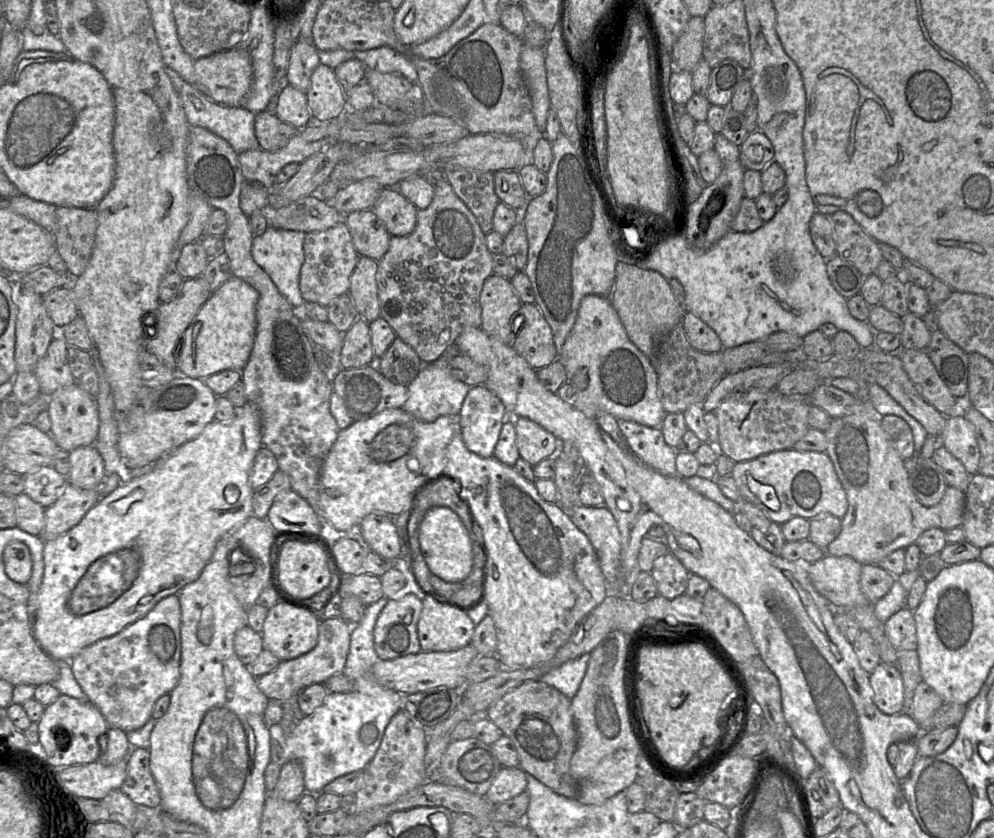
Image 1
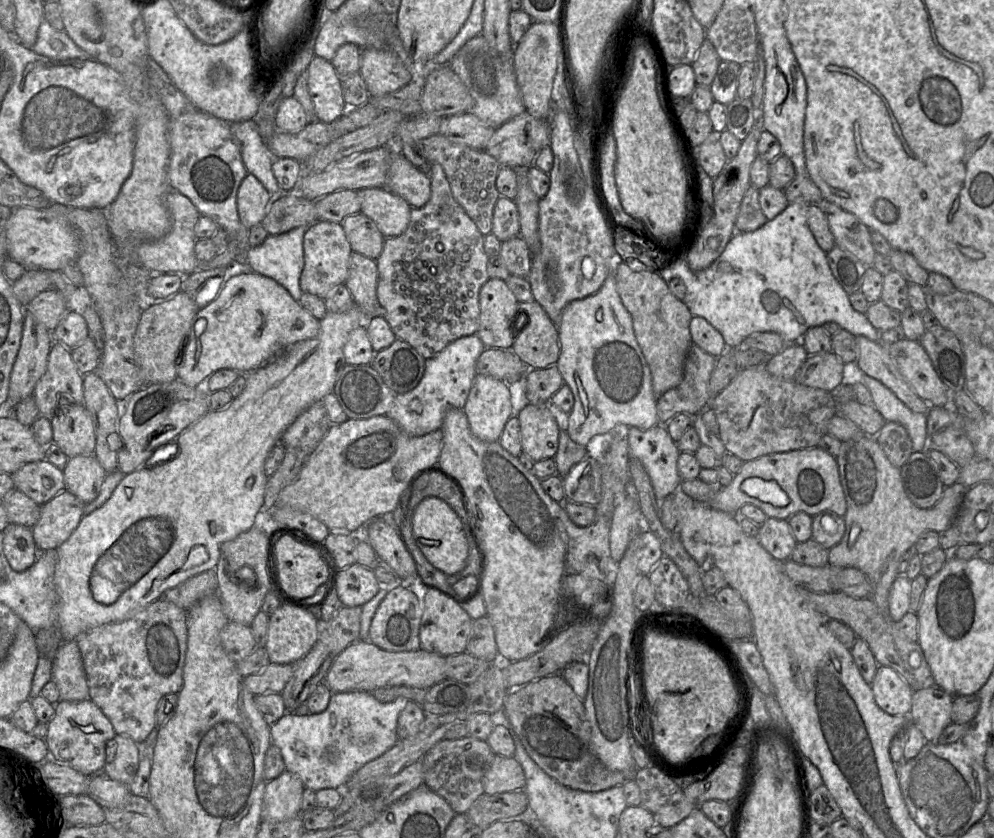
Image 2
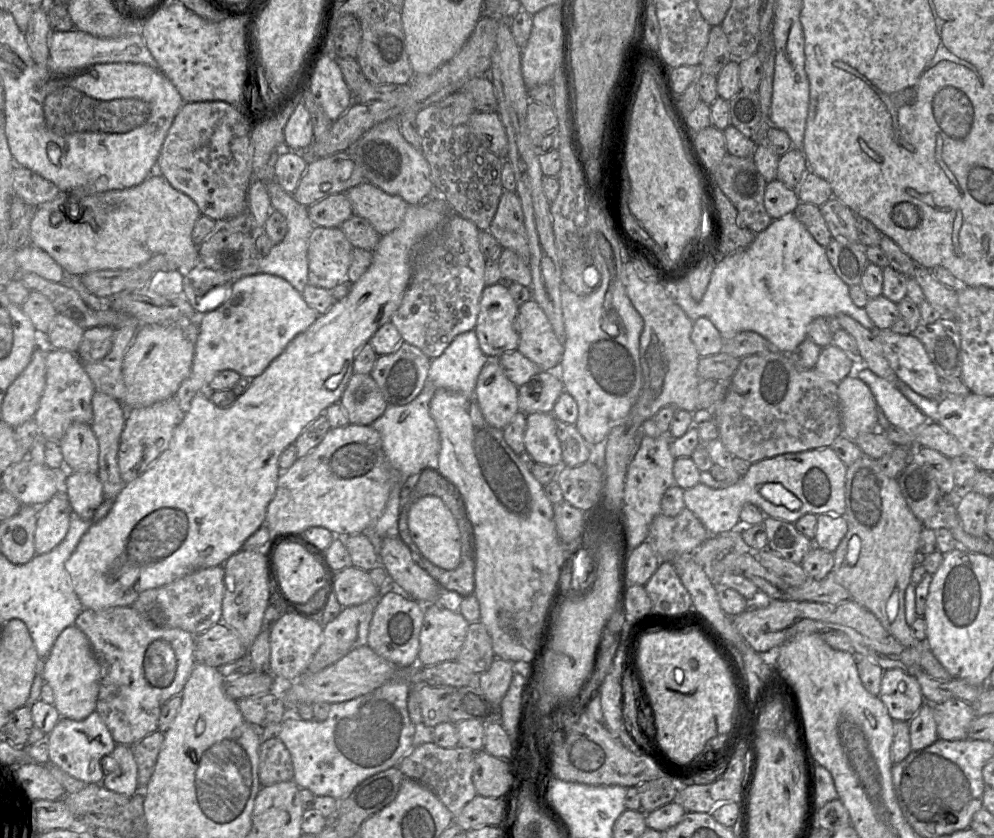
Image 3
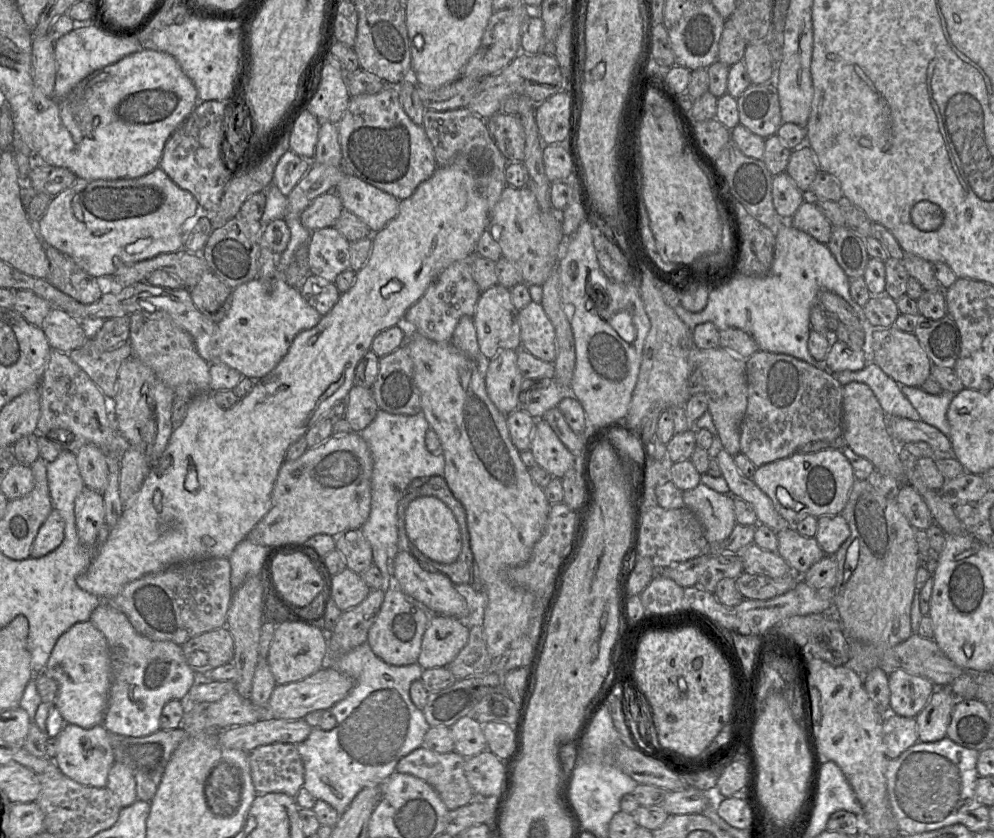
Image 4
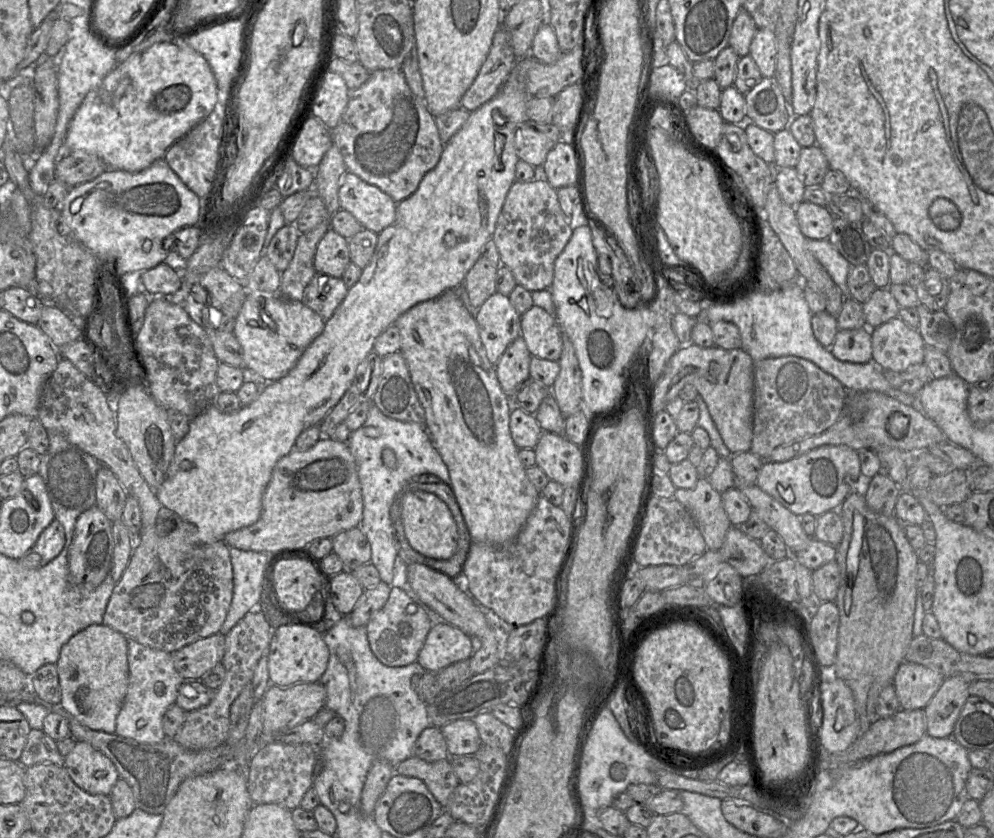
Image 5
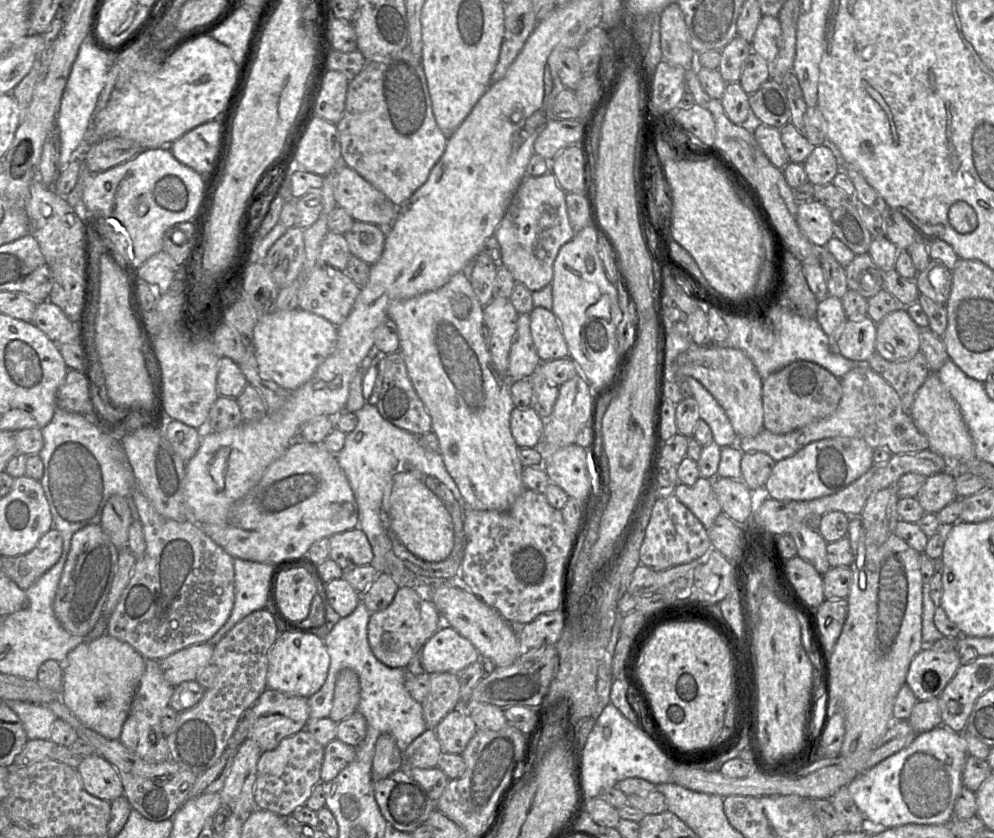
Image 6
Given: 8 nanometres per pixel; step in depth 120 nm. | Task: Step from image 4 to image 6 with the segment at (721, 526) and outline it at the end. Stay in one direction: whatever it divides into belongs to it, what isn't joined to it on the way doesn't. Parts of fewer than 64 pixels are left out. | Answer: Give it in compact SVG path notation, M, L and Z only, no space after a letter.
M699 477L692 486L678 483L673 493L693 513L706 530L722 513L721 506L712 489L712 481Z

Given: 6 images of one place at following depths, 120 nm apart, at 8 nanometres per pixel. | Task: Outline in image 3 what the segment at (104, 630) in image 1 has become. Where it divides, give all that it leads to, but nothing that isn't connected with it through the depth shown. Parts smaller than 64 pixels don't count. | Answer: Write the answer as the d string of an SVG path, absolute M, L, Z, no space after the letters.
M432 195L418 205L409 205L402 224L392 232L380 237L373 251L373 260L367 271L360 279L352 284L348 295L339 301L335 301L328 311L319 315L315 322L304 332L297 335L275 358L262 374L252 379L248 389L239 397L230 408L221 409L209 398L209 391L198 393L190 403L189 410L184 414L181 422L176 426L170 443L157 460L147 468L138 478L124 484L122 490L115 497L108 514L100 521L92 524L80 539L76 549L65 562L75 593L77 594L84 609L101 610L116 606L131 606L138 596L153 588L168 585L197 570L223 565L234 553L242 549L243 543L265 523L266 511L273 499L281 470L278 461L281 453L289 445L293 444L302 431L316 418L325 413L332 404L339 403L343 392L353 375L353 360L358 350L368 343L373 334L384 324L391 321L391 317L399 308L405 290L407 289L411 275L411 258L415 245L428 233L434 230L448 216L454 213L448 203L440 195Z

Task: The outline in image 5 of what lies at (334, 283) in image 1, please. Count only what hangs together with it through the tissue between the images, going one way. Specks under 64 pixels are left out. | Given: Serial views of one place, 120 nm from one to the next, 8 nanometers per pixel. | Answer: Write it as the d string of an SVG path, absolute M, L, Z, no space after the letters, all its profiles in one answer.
M330 228L317 245L314 256L315 271L341 278L350 262L348 239Z

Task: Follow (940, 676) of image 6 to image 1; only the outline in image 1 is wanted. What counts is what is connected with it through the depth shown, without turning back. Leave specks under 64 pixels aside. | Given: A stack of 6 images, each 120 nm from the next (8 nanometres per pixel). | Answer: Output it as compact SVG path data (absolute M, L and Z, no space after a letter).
M880 662L869 675L873 702L886 715L897 715L904 710L904 684L897 665Z

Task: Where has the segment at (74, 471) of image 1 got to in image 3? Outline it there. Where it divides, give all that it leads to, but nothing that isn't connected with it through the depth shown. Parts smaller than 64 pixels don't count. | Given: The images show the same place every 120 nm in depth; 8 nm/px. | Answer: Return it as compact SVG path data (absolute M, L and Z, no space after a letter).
M67 472L65 486L72 511L83 519L92 519L104 500L103 485L98 474Z

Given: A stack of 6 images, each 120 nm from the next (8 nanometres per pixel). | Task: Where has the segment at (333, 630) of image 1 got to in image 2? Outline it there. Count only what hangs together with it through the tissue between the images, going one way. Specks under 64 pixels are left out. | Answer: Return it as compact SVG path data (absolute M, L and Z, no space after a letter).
M269 663L257 673L244 676L243 682L253 695L282 693L294 671L294 665Z

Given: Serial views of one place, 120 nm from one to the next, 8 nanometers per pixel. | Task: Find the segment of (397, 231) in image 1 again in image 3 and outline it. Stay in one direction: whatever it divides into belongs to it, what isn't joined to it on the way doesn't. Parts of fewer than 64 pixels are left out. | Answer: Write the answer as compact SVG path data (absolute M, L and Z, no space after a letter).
M369 182L352 187L345 194L353 214L369 221L380 236L392 232L402 224L409 206L401 197L387 194Z

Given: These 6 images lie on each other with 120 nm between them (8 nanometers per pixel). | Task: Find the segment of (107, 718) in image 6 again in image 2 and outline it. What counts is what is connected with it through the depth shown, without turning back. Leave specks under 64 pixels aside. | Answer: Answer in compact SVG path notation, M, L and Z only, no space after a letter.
M63 641L55 651L52 681L58 687L60 700L82 701L89 699L89 688L77 642Z

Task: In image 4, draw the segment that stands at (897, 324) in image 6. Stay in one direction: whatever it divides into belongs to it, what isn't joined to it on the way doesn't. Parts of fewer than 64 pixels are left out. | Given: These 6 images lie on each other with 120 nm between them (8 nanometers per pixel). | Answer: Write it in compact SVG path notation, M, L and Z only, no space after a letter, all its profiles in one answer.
M895 326L874 328L870 331L866 329L866 338L862 348L865 352L865 365L877 364L899 386L921 388L922 384L932 377L932 363L914 333L903 332Z

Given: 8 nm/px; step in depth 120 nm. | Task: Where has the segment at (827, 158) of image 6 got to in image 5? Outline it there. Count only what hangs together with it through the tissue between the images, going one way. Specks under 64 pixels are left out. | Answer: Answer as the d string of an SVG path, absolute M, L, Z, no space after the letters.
M818 145L802 148L795 167L805 186L820 186L830 169L828 160Z

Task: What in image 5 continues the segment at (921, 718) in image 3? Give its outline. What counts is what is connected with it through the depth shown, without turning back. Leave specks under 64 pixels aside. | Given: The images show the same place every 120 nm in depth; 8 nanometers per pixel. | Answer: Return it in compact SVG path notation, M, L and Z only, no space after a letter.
M954 676L945 678L938 691L923 708L926 718L926 734L933 738L952 735L960 711L970 696L969 683Z

